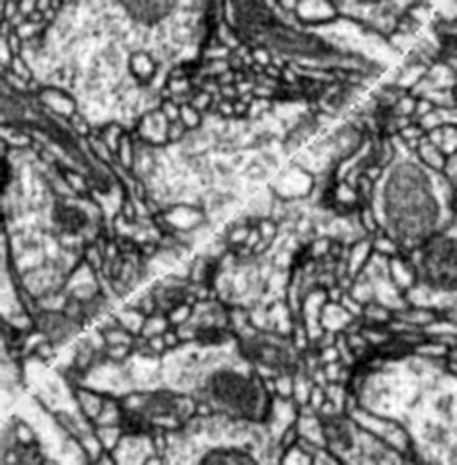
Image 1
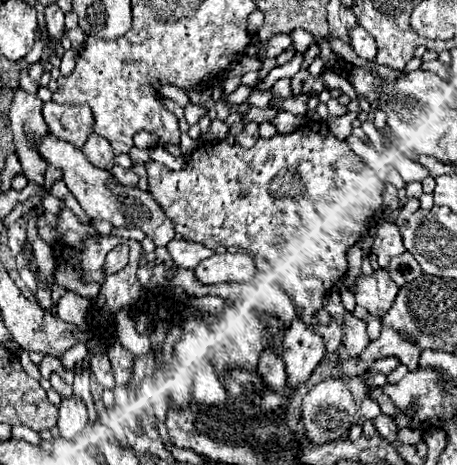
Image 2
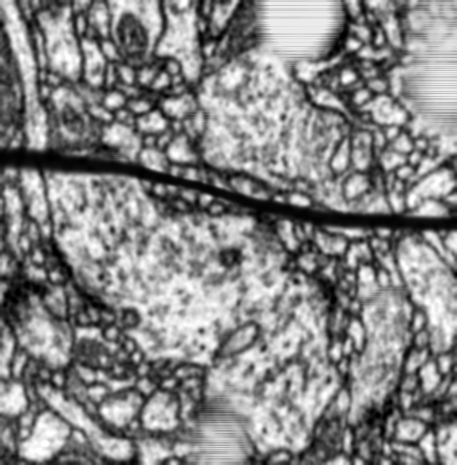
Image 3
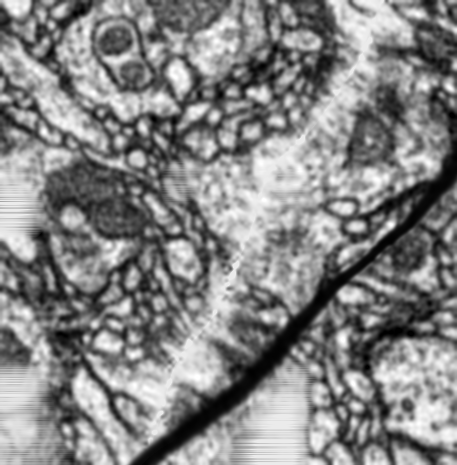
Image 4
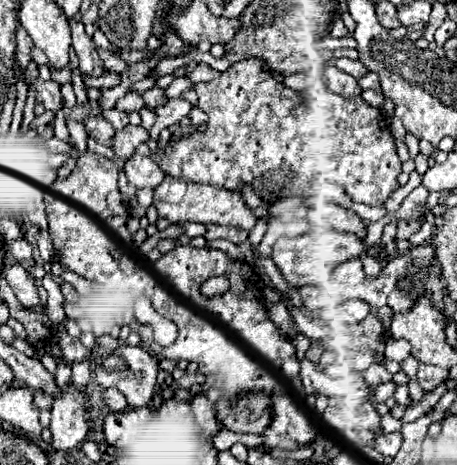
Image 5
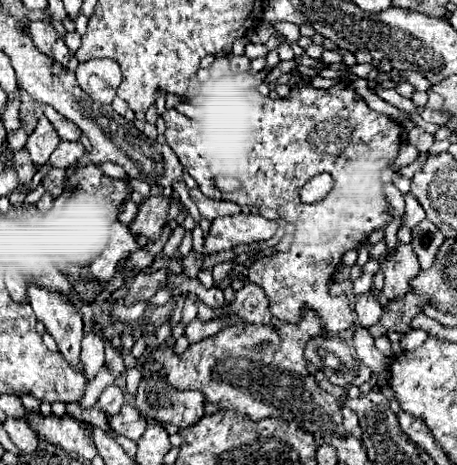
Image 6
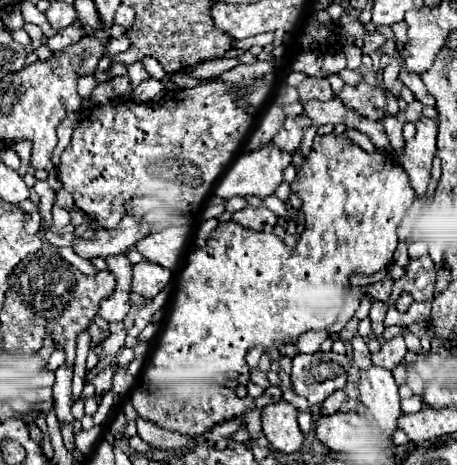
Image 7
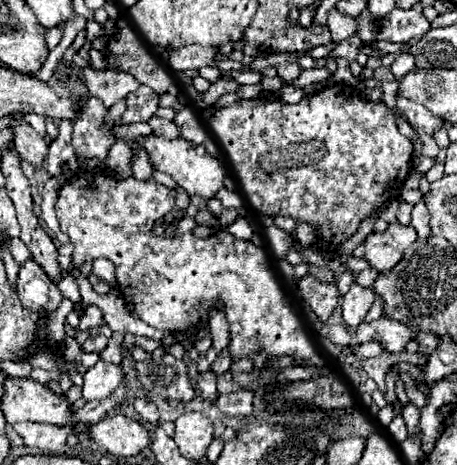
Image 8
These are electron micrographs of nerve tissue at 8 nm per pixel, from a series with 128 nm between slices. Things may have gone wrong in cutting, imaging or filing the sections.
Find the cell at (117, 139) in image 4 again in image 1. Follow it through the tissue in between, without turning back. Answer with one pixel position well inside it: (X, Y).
(110, 136)

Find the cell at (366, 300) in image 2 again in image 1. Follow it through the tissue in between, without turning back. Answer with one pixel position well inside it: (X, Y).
(377, 287)

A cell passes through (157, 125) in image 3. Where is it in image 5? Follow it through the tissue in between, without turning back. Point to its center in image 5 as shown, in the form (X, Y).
(124, 144)

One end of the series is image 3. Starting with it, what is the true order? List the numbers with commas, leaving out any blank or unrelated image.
3, 5, 7, 8, 2, 6, 1, 4

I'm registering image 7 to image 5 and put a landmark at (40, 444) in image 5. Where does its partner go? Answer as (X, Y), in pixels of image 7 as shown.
(419, 446)

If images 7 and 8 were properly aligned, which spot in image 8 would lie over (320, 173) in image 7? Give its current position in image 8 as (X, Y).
(141, 180)

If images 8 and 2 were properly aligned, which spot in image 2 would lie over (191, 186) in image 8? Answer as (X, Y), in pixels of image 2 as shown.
(150, 236)

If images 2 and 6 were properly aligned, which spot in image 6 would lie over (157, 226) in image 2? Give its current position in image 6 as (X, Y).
(182, 176)

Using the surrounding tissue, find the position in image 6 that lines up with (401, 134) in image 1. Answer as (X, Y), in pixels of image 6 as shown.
(437, 133)

